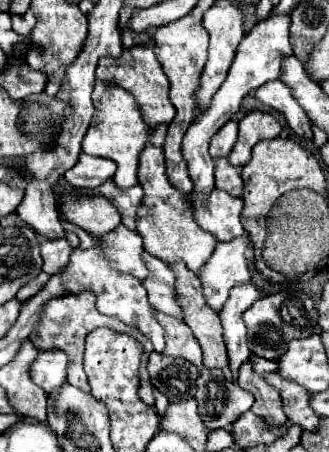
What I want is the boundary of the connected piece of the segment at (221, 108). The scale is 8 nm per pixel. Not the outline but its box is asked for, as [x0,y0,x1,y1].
[182,16,292,194]

